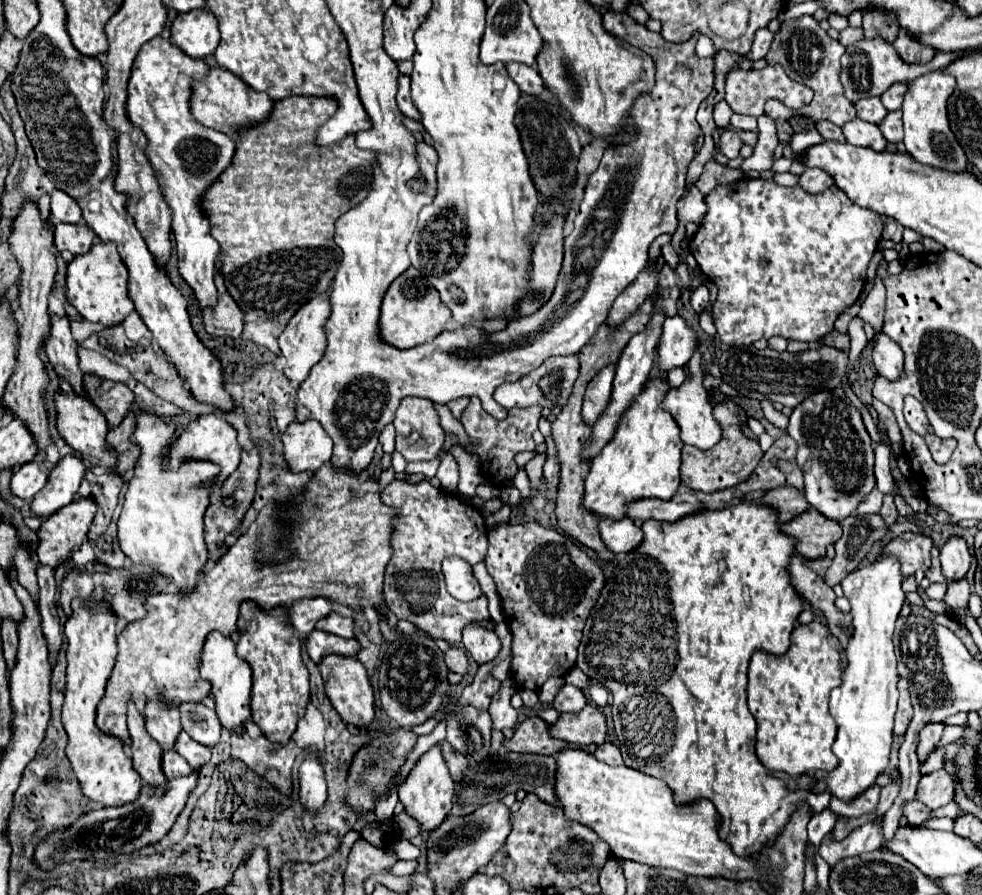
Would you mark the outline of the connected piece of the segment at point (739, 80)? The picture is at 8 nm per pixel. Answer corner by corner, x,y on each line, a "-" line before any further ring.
769,64
761,70
731,70
727,76
727,96
725,100
737,114
749,114
749,116
761,116
763,114
763,104
769,98
777,98
785,102
789,108
801,108
813,100
813,90
805,84
799,84
787,76
787,72
781,68
781,64

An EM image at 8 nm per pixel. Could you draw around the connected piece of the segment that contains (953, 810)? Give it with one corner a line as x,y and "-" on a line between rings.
952,801
941,808
931,810
931,816
937,818
947,817
955,820
958,818
958,816
960,816
960,809
958,805
954,801

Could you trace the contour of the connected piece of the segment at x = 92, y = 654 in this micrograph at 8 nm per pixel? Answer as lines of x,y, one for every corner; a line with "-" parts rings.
73,600
73,616
65,622
67,638
67,686
63,704
63,726
69,736
65,748
71,768
81,782
85,796
95,804
123,806
137,800
143,788
139,772
133,768
131,758
125,754
121,740
101,734
95,726
95,710
105,694
105,682
113,670
117,656
117,616
107,600

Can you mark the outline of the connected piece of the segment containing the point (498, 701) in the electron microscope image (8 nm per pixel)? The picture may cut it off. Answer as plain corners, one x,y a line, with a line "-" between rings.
507,678
501,686
501,692
493,696
489,714
493,720
493,730
505,730
505,728
515,728
517,726
517,710
509,704
511,696
515,692
515,684
511,678

